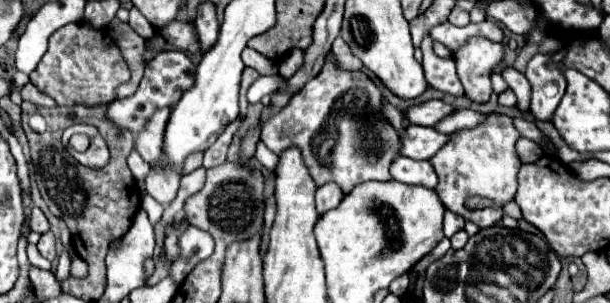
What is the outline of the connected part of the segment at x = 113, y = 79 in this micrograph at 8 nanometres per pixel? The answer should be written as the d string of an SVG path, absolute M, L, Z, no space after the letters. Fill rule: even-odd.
M85 21L69 23L49 37L49 49L37 69L31 73L31 83L45 95L53 97L57 105L105 105L113 99L115 89L127 83L131 71L117 49L107 29L95 29Z

